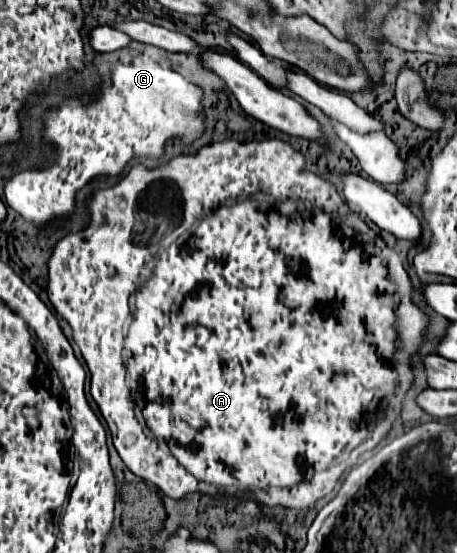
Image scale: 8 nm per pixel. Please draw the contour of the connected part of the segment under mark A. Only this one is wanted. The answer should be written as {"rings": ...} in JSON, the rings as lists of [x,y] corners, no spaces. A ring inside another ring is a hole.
{"rings":[[[223,138],[223,140],[215,140],[207,148],[199,148],[197,154],[175,156],[169,162],[159,164],[157,168],[147,168],[145,164],[137,162],[131,166],[131,170],[125,176],[121,176],[121,180],[115,186],[107,190],[97,190],[93,198],[87,200],[87,210],[89,210],[89,224],[83,230],[65,234],[55,244],[47,260],[47,268],[49,268],[47,294],[57,314],[65,318],[73,328],[73,340],[79,346],[91,372],[91,396],[97,402],[111,430],[115,450],[119,452],[121,460],[135,476],[155,484],[169,498],[183,498],[189,492],[213,496],[218,491],[216,486],[237,486],[243,490],[254,490],[249,498],[269,507],[281,505],[285,508],[309,508],[319,498],[327,496],[339,482],[341,472],[337,472],[337,468],[331,468],[331,464],[353,466],[363,452],[373,450],[389,434],[395,418],[401,414],[403,394],[405,390],[409,390],[413,380],[411,358],[422,347],[430,320],[413,303],[411,284],[409,284],[409,296],[403,296],[399,288],[393,288],[391,280],[387,278],[387,266],[381,260],[379,248],[375,244],[377,234],[341,200],[339,192],[331,182],[305,170],[305,156],[299,150],[295,150],[287,140],[265,138],[253,142],[239,142],[235,138]],[[259,190],[267,190],[267,194],[273,194],[273,200],[259,200],[255,196]],[[171,240],[175,242],[173,246],[179,246],[179,250],[175,252],[171,250],[169,246]],[[131,294],[135,294],[133,322],[127,328],[127,334],[123,334],[123,324],[125,318],[129,316]]]}

